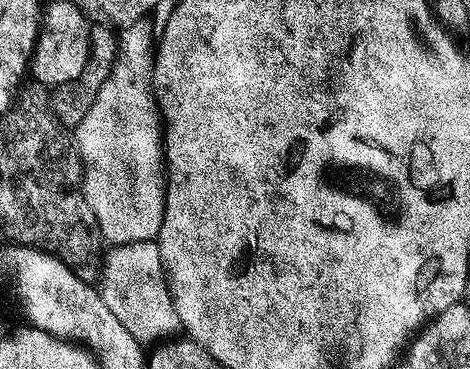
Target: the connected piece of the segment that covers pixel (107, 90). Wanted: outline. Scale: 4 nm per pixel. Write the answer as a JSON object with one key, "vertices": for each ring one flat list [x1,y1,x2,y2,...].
{"vertices":[[141,22,123,29,118,36,118,55,114,66,92,99,90,110,86,110,86,118,82,118,74,130,74,147,80,153,80,163,84,165,84,200,90,210,94,210,101,237,112,246,156,240,162,226,164,196,162,174,158,169,162,158,162,138,157,132,158,113,150,95,153,59,154,37,151,27]]}

